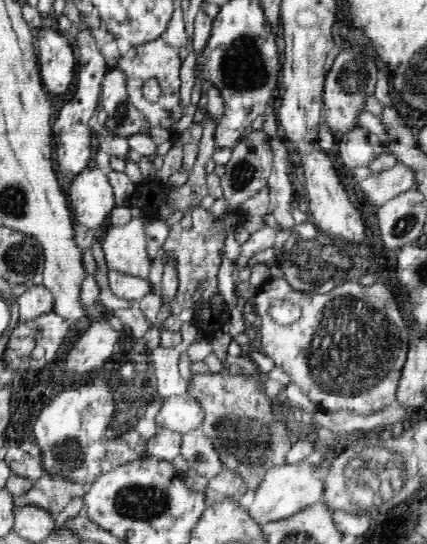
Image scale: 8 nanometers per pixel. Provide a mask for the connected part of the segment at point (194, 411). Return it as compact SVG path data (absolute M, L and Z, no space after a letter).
M192 395L168 397L156 415L158 428L172 429L181 434L201 428L204 410L198 398Z

